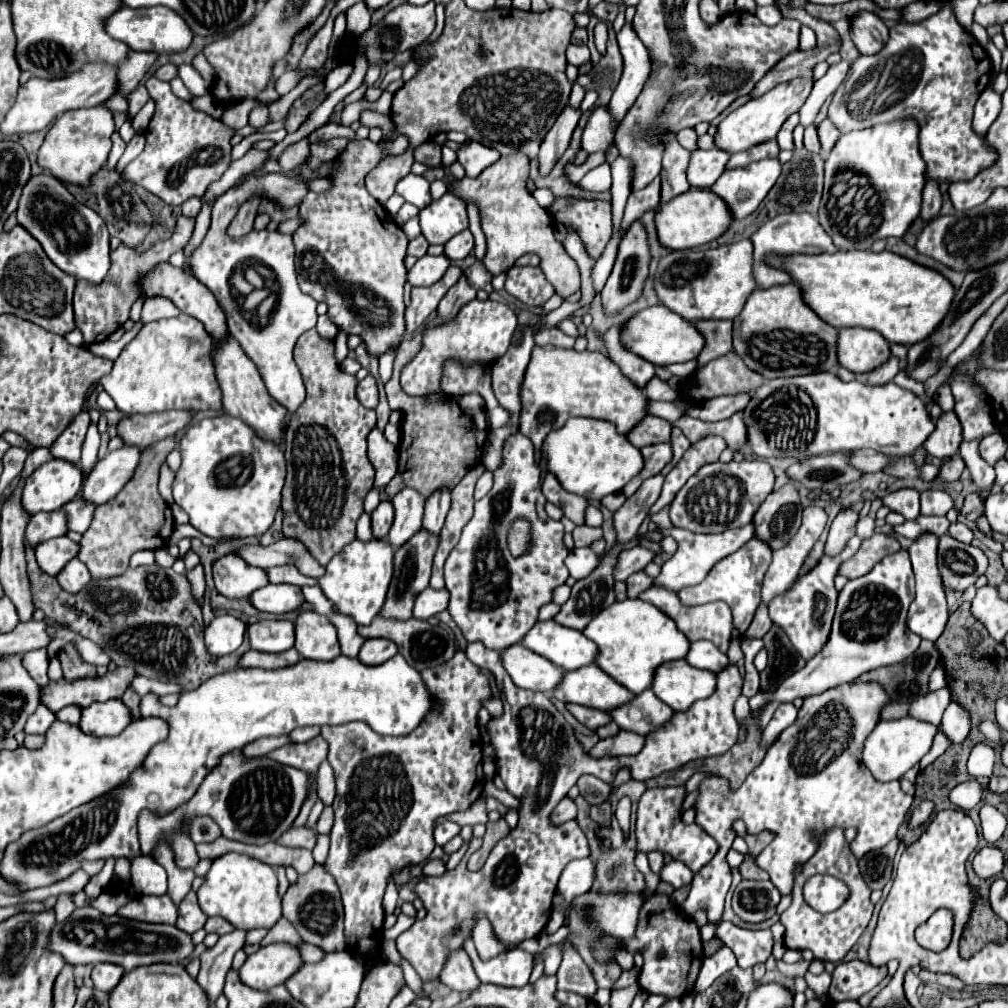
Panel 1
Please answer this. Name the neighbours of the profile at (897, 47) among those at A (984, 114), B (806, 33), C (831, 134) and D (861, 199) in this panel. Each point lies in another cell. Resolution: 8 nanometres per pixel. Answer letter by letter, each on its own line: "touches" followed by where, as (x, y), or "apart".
A: touches (973, 115)
B: apart
C: touches (834, 125)
D: touches (898, 120)

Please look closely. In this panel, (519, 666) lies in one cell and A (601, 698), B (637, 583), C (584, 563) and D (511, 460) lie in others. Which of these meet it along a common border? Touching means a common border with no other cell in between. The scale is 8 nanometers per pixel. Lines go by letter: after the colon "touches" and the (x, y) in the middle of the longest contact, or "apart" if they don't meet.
A: touches (557, 684)
B: apart
C: apart
D: touches (511, 644)

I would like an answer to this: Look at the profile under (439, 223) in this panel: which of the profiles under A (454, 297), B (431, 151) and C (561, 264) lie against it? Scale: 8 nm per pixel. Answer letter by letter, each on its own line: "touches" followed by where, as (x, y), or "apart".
A: apart
B: apart
C: touches (458, 196)

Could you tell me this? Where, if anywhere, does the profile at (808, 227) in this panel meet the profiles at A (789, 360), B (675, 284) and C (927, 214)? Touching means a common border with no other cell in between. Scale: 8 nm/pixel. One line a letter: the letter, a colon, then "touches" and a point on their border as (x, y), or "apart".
A: touches (773, 285)
B: touches (752, 260)
C: apart

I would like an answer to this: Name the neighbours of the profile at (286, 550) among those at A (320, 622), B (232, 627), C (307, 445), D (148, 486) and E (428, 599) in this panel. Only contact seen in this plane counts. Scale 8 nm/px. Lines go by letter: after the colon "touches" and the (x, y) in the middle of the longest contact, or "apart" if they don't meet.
A: apart
B: apart
C: touches (306, 550)
D: apart
E: apart

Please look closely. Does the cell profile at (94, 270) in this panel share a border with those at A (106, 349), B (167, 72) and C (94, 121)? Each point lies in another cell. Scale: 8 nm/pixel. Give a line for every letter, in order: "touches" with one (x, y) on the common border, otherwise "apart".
A: apart
B: apart
C: touches (53, 176)

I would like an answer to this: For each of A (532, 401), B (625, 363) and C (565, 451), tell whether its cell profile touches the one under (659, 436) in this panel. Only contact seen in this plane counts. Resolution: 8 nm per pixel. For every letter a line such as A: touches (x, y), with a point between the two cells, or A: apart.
A: touches (636, 424)
B: apart
C: touches (632, 443)

